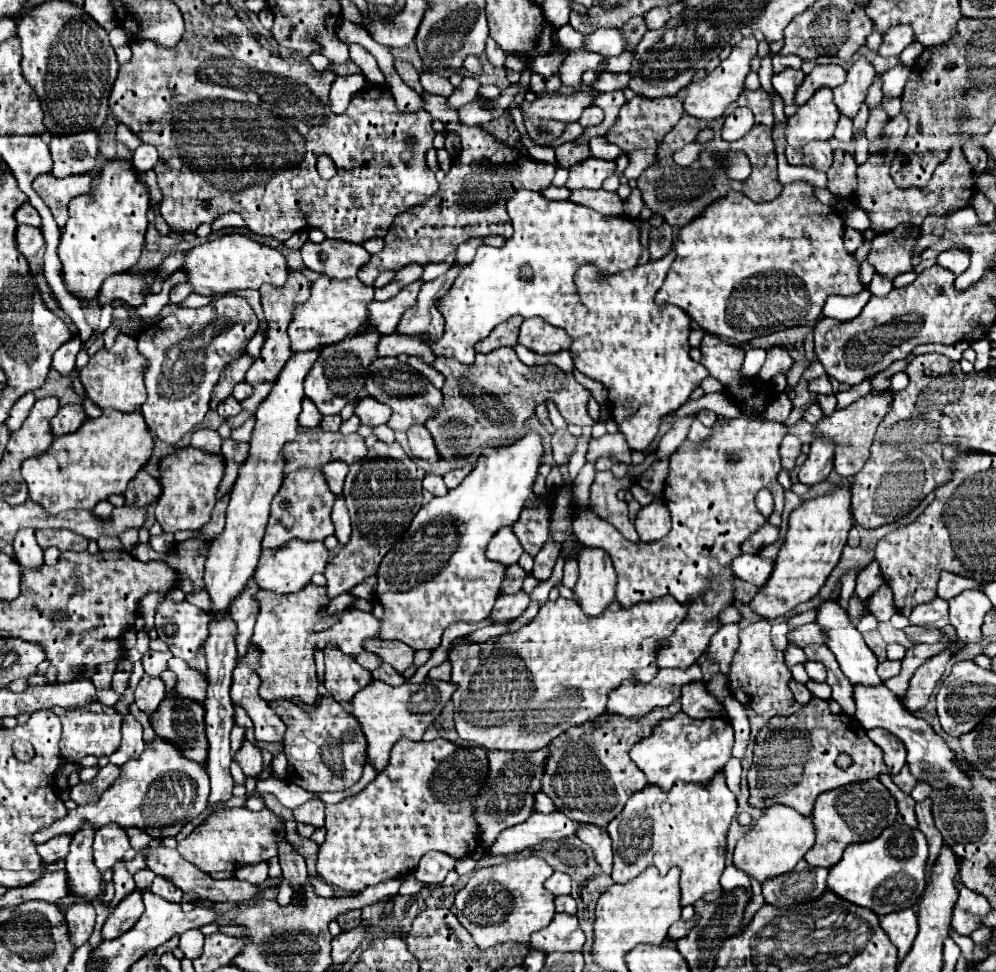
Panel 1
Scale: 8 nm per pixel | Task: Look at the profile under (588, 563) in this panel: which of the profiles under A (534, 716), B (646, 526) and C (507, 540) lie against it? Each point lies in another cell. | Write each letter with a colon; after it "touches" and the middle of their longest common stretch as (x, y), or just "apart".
A: touches (585, 612)
B: apart
C: apart

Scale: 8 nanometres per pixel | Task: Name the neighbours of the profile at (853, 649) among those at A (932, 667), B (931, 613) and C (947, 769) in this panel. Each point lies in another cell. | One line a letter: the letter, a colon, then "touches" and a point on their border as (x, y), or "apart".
A: apart
B: apart
C: touches (868, 685)

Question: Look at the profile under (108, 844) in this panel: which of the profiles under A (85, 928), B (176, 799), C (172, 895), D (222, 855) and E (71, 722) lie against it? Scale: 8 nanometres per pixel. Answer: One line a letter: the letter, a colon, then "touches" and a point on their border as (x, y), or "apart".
A: apart
B: touches (109, 824)
C: apart
D: apart
E: apart

